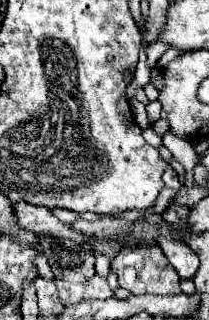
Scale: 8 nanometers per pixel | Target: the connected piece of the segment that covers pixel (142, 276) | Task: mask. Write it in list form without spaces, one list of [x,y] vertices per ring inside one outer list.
[[[158,245],[122,249],[112,267],[118,273],[118,285],[132,295],[180,293],[180,277]]]

